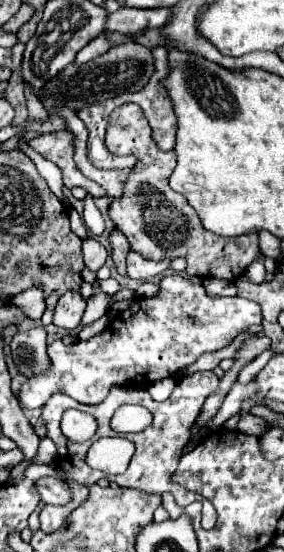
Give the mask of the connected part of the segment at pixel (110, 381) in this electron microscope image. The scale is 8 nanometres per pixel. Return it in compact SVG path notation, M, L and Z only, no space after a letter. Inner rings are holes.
M181 274L163 276L159 292L151 298L135 298L133 306L119 312L109 326L89 340L65 346L61 340L49 344L51 368L41 376L29 378L17 396L21 408L43 408L49 396L61 392L81 404L101 402L111 386L139 384L149 386L177 374L207 352L225 348L237 334L261 324L261 306L241 296L209 296L201 282Z

